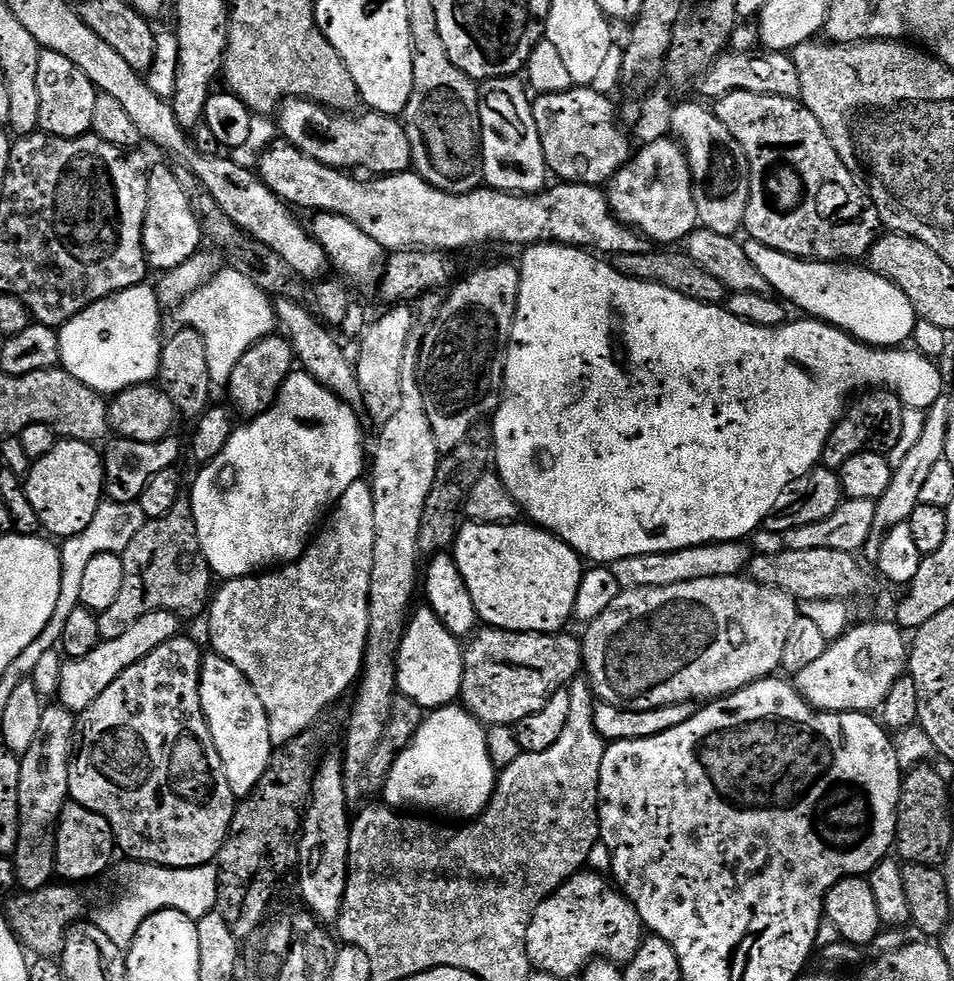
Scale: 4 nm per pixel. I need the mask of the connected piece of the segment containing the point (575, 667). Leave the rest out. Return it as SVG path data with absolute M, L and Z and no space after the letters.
M481 627L463 649L464 673L460 687L463 707L487 726L510 724L542 710L550 694L567 689L582 672L582 644L569 634L511 632Z

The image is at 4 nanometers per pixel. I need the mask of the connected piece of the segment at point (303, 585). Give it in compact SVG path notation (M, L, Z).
M364 478L355 480L327 513L323 524L311 537L304 553L291 564L263 574L224 580L221 588L219 585L215 589L206 612L211 651L226 658L226 662L234 662L234 666L246 674L250 686L254 686L254 694L258 694L262 706L266 706L270 738L276 746L290 742L313 727L316 719L348 687L349 691L359 681L364 667L370 618L370 566L374 566L374 494L371 483Z

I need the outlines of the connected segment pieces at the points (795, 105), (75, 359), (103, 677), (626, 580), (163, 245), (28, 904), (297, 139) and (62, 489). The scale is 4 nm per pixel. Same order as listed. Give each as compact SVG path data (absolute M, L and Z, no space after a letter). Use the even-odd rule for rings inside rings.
M727 92L715 101L714 111L722 122L722 126L726 126L726 130L730 130L730 134L734 134L734 138L738 138L738 142L748 159L748 174L752 177L752 181L750 182L750 194L748 195L743 231L749 232L747 235L751 239L757 240L767 247L772 247L776 251L781 251L782 254L796 256L800 260L856 262L867 257L869 250L875 246L876 241L882 235L878 210L874 206L871 195L862 187L857 173L850 171L842 162L842 158L838 158L838 150L834 150L830 138L826 138L826 130L818 122L818 118L814 118L814 114L810 114L810 110L805 108L799 99L791 100L781 96L767 96L753 92Z
M145 282L110 294L60 325L59 367L101 394L125 392L160 375L160 312L156 289Z
M151 612L138 618L138 622L134 622L134 626L126 630L126 634L122 634L122 638L101 640L100 645L90 650L90 654L86 654L84 658L65 659L56 691L59 704L73 714L82 714L96 701L98 694L102 694L102 690L106 690L106 686L114 682L114 678L118 678L132 664L137 664L139 660L158 650L158 646L181 635L180 623L182 620L177 613Z
M727 540L721 544L690 546L677 552L638 554L630 558L618 558L610 567L614 578L620 583L621 589L674 586L674 582L690 582L694 578L739 576L747 569L753 555L753 549L747 543L738 540Z
M153 163L148 169L148 201L142 242L149 269L156 271L157 268L157 273L160 274L182 266L182 262L189 260L202 248L202 237L193 208L167 163Z
M53 882L37 892L20 890L7 897L8 925L12 928L16 939L33 957L56 958L64 949L68 928L85 915L84 896L76 888L79 887L69 886L64 882Z
M292 97L283 101L276 118L283 134L281 137L287 143L330 168L340 171L364 168L374 176L409 171L412 165L412 151L403 123L380 112L368 110L365 113L354 118L355 116L350 114L335 113L312 100Z
M57 439L54 450L42 458L31 461L31 468L23 477L26 498L30 498L30 506L34 506L34 514L38 514L41 529L49 537L67 538L82 534L90 522L94 522L94 514L98 511L104 495L104 457L99 447L81 440Z

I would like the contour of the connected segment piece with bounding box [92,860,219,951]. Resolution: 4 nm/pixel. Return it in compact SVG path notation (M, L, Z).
M140 861L122 862L120 866L118 864L115 867L114 873L116 872L118 882L126 892L92 916L93 923L105 931L110 942L119 949L127 951L139 926L150 914L161 912L163 909L176 909L191 920L198 921L206 913L215 911L219 886L218 868L215 863L192 868L170 868Z

